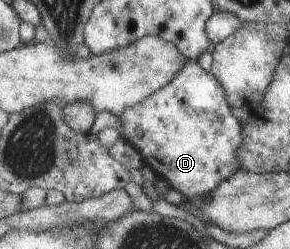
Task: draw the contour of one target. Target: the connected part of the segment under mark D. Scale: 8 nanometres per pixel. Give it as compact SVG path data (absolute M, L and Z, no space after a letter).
M190 59L168 86L119 116L124 129L122 136L140 152L143 164L152 169L156 177L166 179L171 188L193 199L207 195L225 178L240 170L239 148L243 144L244 122L238 120L230 108L227 92L216 75L204 70L197 59Z

